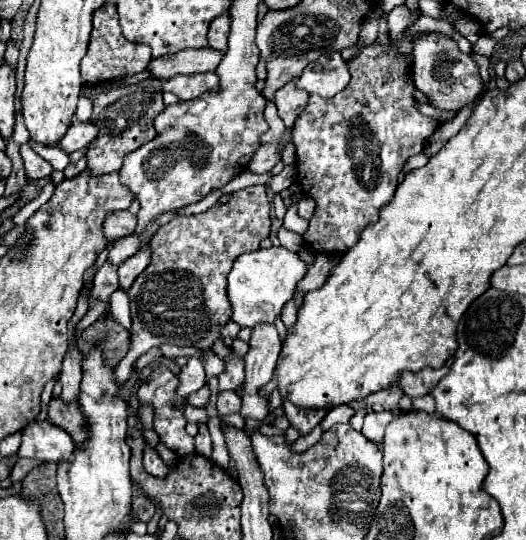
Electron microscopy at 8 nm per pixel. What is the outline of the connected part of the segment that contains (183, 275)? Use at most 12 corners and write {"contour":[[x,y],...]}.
{"contour":[[266,186],[160,226],[128,290],[132,346],[212,348],[226,276],[260,248]]}

